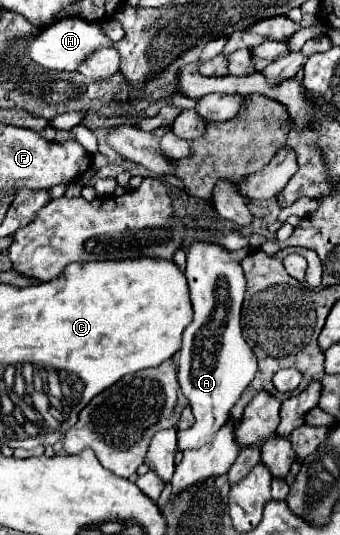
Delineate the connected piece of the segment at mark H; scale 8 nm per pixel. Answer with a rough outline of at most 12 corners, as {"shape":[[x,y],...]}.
{"shape":[[66,17],[28,37],[28,57],[76,71],[110,47],[98,23]]}

